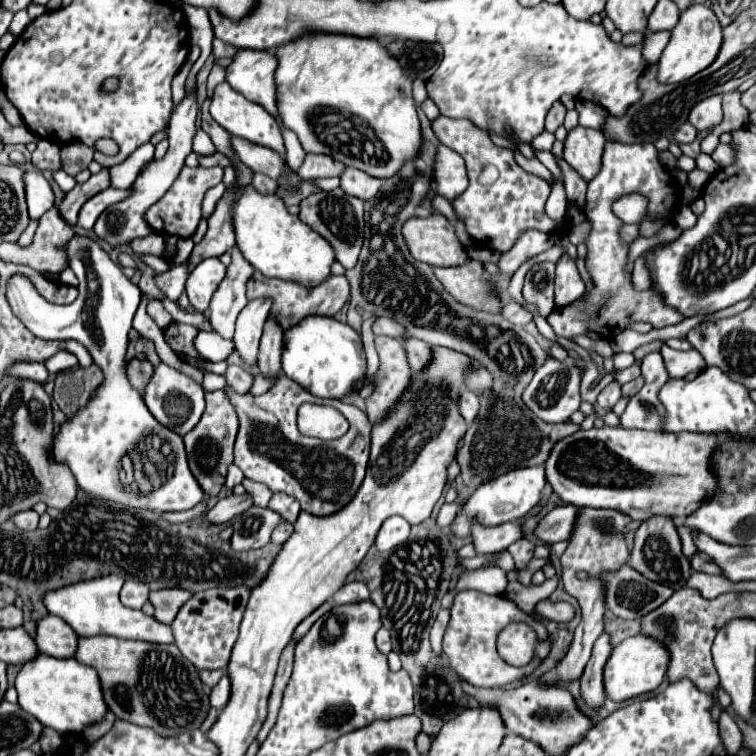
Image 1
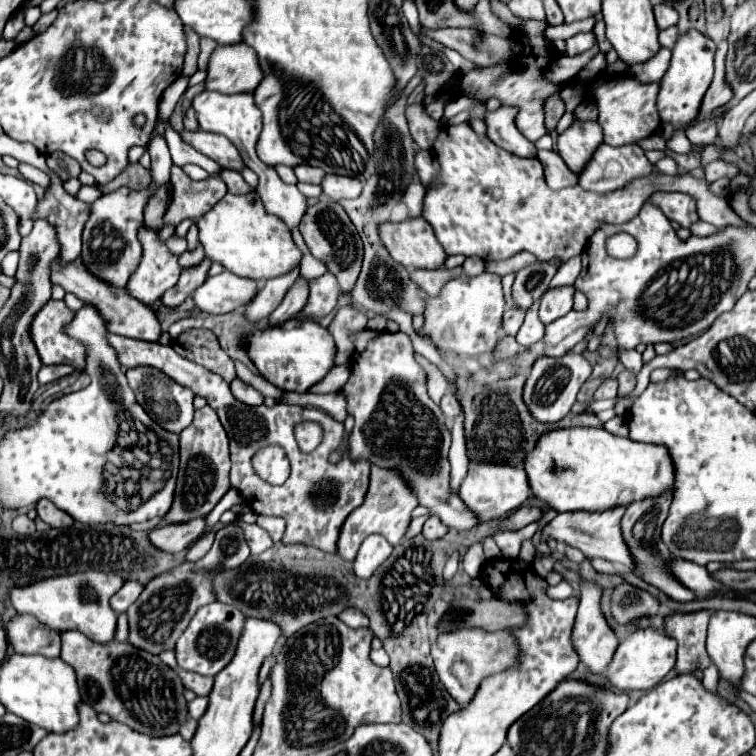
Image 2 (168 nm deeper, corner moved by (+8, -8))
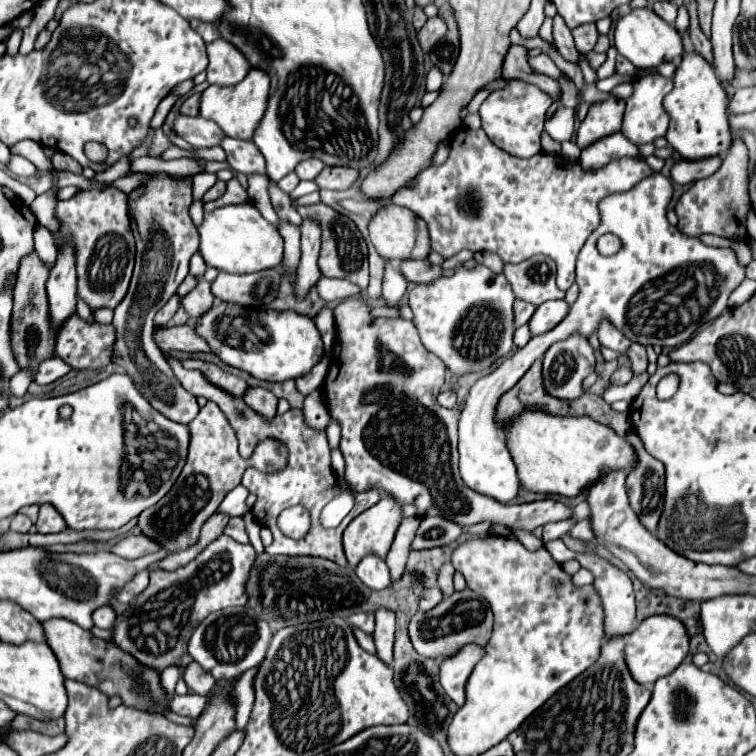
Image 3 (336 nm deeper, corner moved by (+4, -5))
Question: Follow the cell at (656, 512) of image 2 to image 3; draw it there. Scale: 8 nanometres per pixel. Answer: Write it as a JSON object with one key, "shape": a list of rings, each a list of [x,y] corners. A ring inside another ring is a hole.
{"shape":[[[630,434],[628,442],[636,448],[640,458],[636,470],[628,472],[626,478],[630,506],[640,518],[642,526],[654,534],[664,508],[664,464],[644,452],[642,442],[636,434]]]}

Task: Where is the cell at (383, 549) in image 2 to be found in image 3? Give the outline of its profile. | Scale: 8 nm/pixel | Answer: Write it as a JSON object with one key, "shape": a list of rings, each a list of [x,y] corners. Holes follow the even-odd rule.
{"shape":[[[368,554],[358,562],[356,576],[372,590],[382,590],[390,582],[388,564],[384,558],[376,558],[376,554]]]}

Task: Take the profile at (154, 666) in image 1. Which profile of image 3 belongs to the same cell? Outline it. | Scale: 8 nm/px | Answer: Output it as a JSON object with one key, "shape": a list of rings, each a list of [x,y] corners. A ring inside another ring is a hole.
{"shape":[[[52,618],[44,622],[44,632],[48,638],[48,646],[54,650],[60,668],[66,678],[84,682],[108,698],[120,696],[124,706],[132,706],[136,710],[148,710],[150,714],[164,716],[164,710],[170,708],[170,694],[162,688],[160,670],[152,670],[150,666],[144,666],[142,662],[136,662],[132,654],[120,650],[114,642],[96,638],[88,630],[80,630],[74,622]]]}

